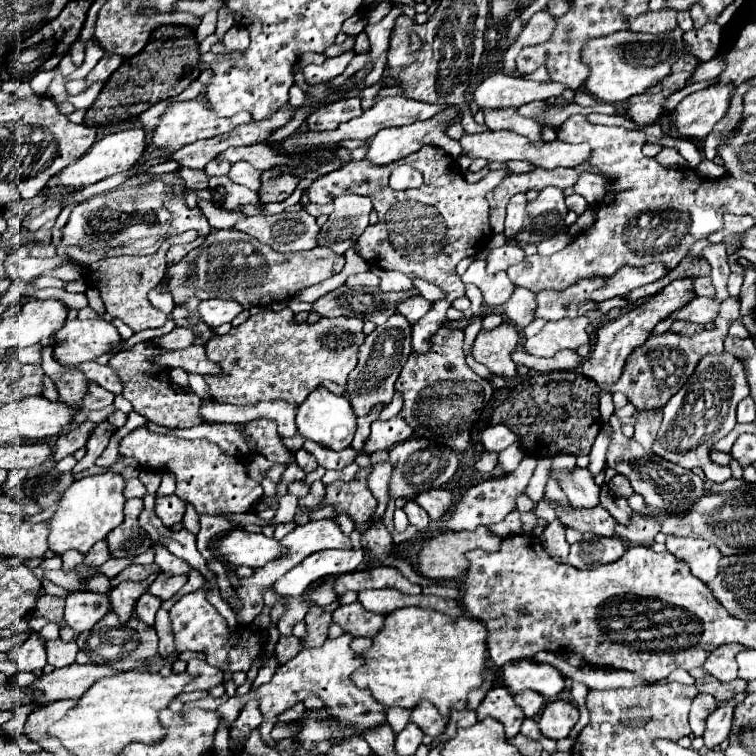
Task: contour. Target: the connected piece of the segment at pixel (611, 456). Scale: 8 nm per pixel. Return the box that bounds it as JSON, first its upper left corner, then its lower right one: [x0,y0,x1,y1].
[607,414,705,513]

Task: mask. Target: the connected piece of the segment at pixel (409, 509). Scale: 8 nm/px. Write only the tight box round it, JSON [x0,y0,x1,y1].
[405,501,431,531]

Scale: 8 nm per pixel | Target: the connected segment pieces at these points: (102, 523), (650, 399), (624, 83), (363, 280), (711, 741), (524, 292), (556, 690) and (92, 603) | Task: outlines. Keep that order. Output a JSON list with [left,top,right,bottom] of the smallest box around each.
[[49,471,125,555],[605,331,725,411],[581,27,683,103],[345,271,379,287],[703,705,733,749],[505,287,537,327],[501,661,565,699],[65,593,111,631]]

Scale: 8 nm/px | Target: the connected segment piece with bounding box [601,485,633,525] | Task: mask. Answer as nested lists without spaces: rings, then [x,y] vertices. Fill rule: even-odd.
[[[601,485],[601,507],[607,509],[615,517],[615,521],[621,525],[625,525],[633,513],[631,507],[627,505],[627,499],[625,497],[613,499],[613,495],[609,493],[609,489],[605,485]]]

